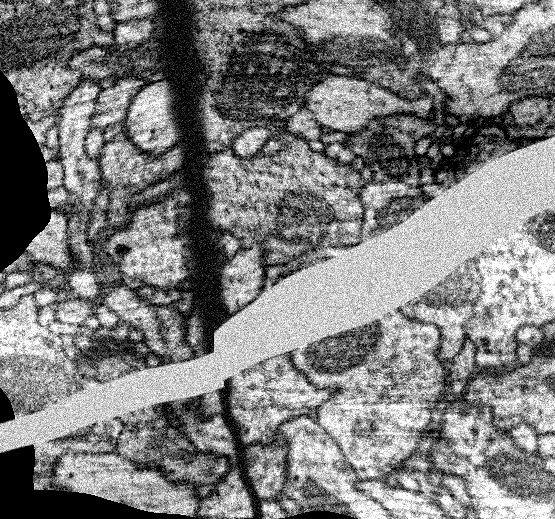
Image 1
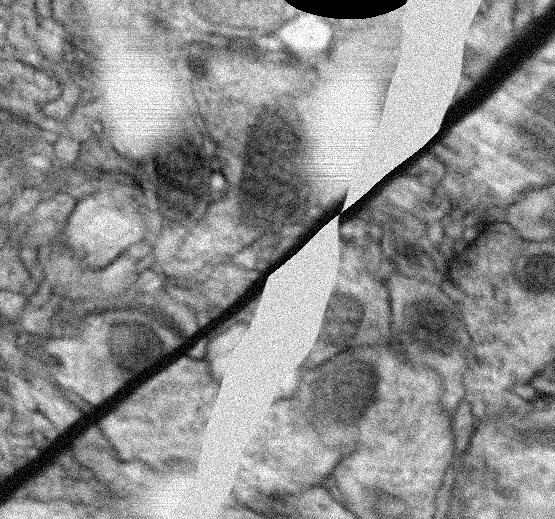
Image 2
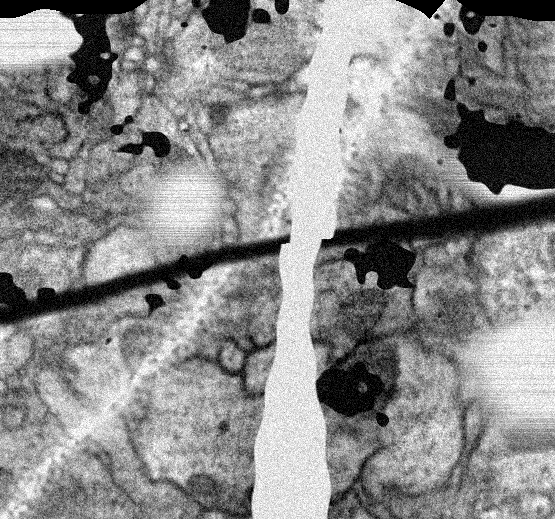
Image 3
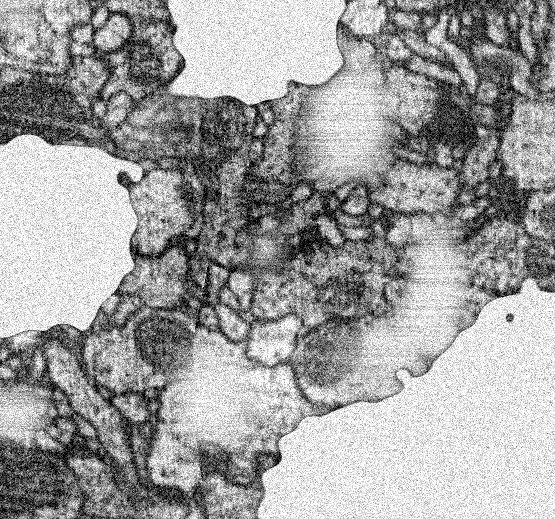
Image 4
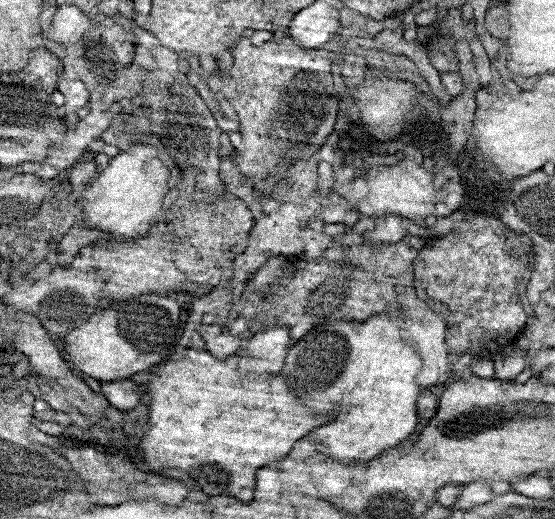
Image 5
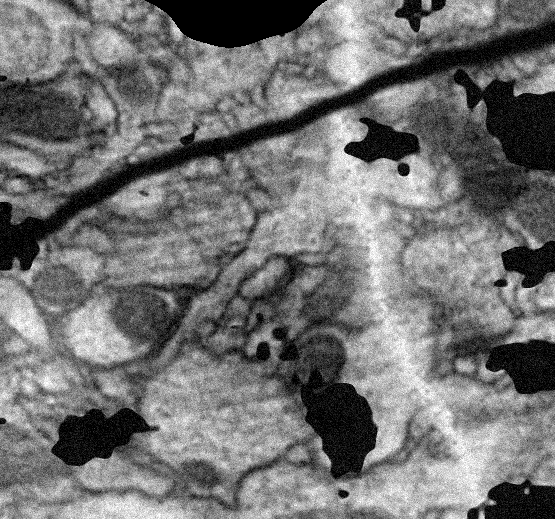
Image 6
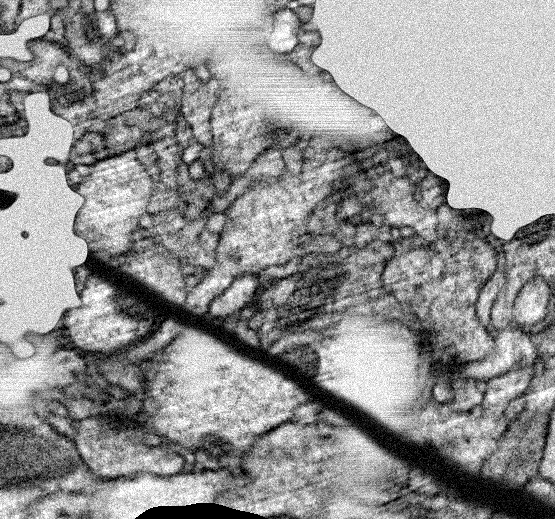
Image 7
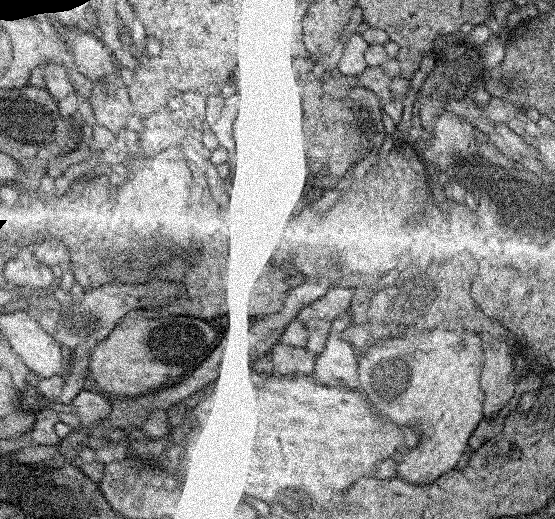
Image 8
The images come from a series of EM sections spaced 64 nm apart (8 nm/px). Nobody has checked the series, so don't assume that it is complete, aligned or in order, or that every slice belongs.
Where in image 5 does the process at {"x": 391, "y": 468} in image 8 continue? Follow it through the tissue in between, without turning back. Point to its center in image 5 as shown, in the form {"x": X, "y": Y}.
{"x": 306, "y": 448}

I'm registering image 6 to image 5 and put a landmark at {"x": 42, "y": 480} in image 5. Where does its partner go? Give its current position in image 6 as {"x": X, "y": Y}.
{"x": 23, "y": 458}

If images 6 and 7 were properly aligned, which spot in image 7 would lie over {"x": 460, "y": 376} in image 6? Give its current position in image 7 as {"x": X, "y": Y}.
{"x": 439, "y": 403}

